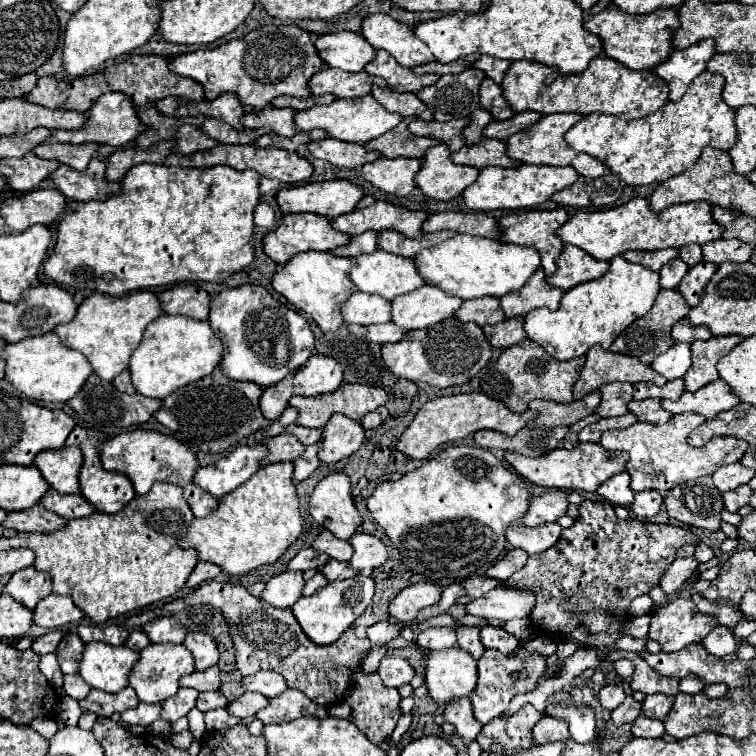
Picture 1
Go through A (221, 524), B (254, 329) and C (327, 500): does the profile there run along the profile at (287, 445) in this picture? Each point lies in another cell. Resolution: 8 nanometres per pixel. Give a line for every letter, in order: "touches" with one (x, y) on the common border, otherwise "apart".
A: touches (277, 462)
B: apart
C: apart

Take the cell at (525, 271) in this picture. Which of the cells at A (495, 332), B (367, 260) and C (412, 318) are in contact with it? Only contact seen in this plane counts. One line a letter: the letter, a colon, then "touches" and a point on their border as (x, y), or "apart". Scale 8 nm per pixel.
A: apart
B: touches (417, 271)
C: touches (444, 291)

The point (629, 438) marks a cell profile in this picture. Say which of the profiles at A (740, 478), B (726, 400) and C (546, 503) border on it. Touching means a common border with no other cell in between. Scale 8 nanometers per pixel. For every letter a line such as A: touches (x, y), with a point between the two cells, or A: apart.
A: touches (725, 464)
B: touches (690, 412)
C: apart

